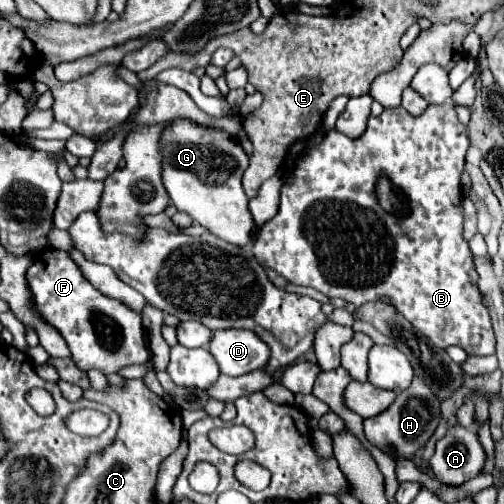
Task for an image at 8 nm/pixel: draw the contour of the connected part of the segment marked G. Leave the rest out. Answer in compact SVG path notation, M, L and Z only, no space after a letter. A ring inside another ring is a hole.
M173 119L161 133L161 179L179 211L187 211L195 223L207 227L213 235L235 243L249 245L255 223L247 209L247 195L241 187L241 175L249 163L241 143L229 133L199 125L191 119ZM251 229L251 235L249 235Z

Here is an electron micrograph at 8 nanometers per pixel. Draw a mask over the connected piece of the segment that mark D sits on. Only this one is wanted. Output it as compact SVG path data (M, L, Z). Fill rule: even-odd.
M249 329L215 331L209 351L217 359L221 373L231 377L265 367L271 355L267 343Z

